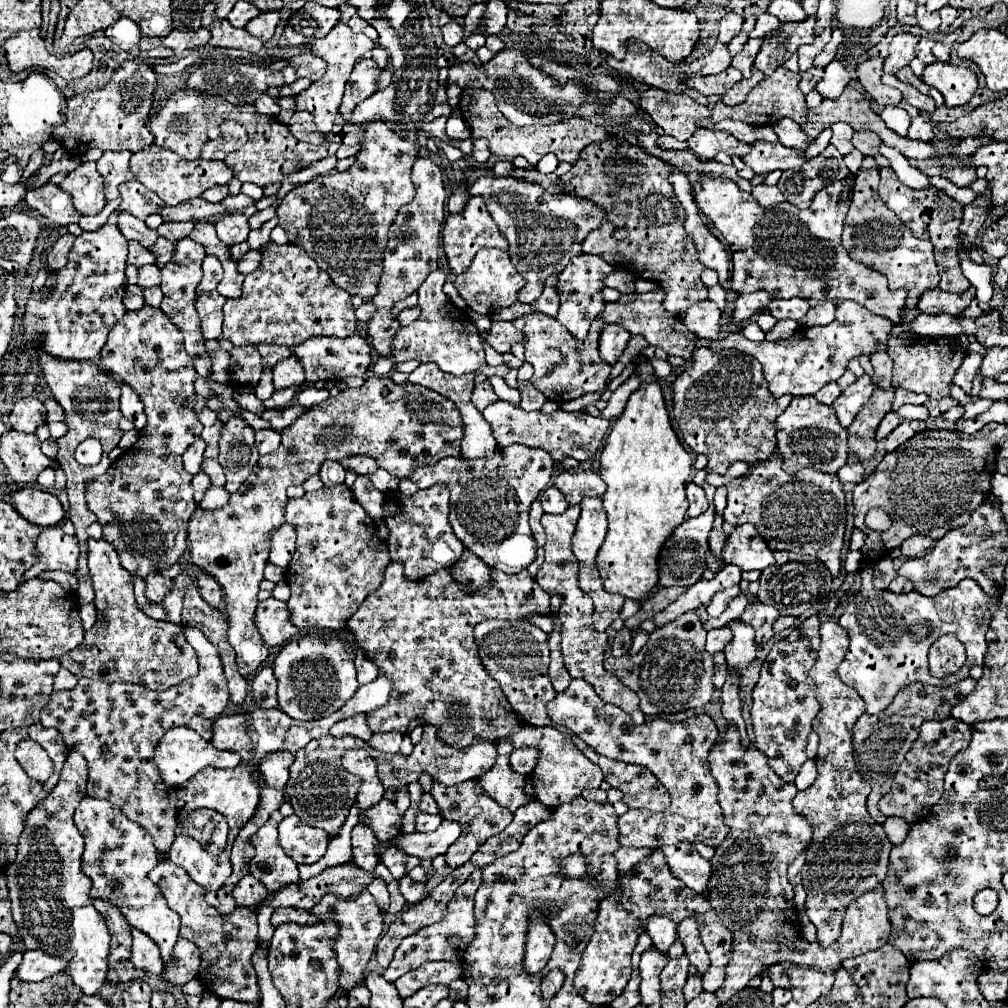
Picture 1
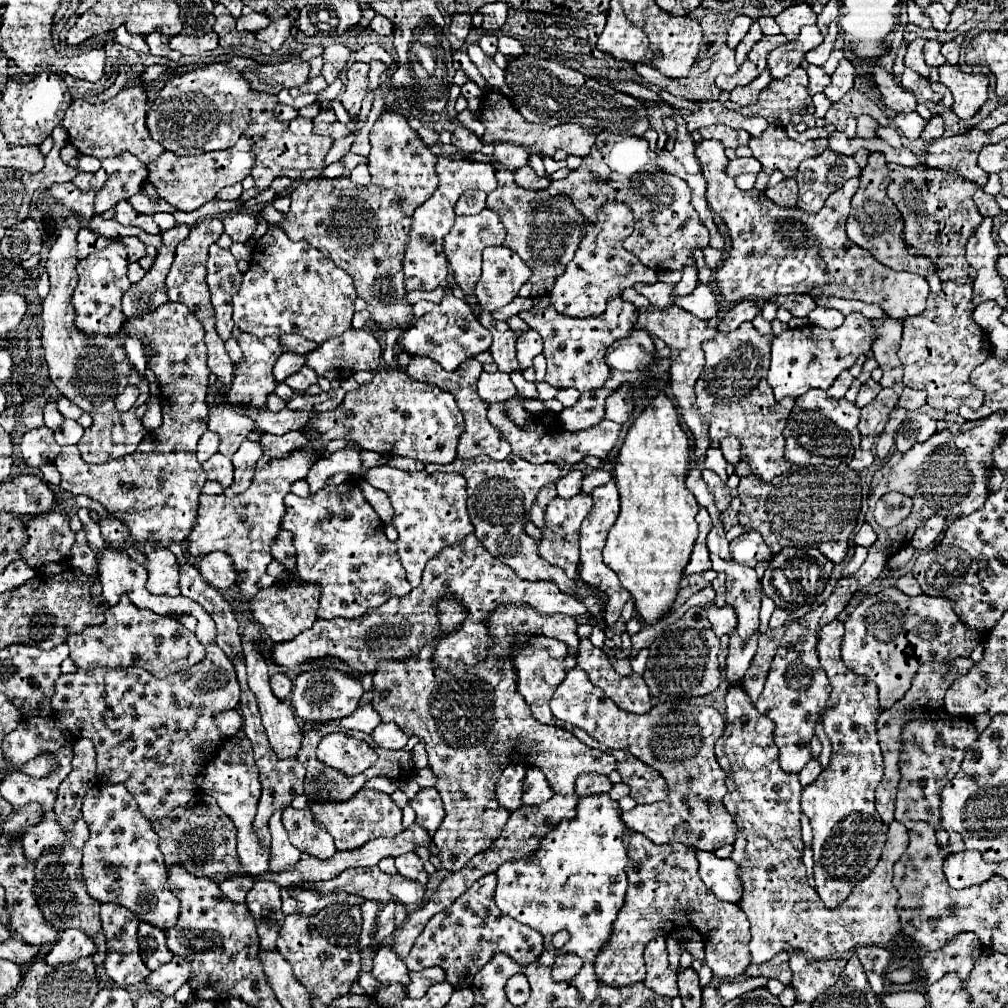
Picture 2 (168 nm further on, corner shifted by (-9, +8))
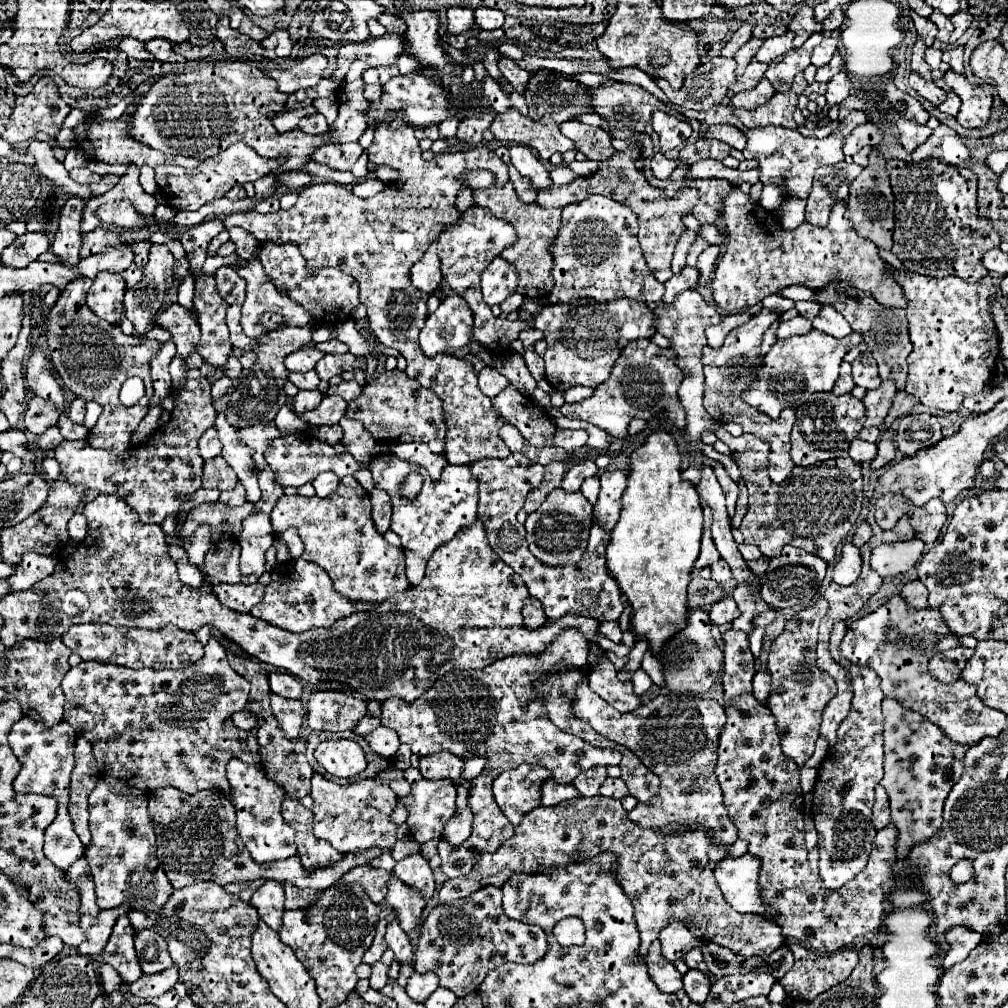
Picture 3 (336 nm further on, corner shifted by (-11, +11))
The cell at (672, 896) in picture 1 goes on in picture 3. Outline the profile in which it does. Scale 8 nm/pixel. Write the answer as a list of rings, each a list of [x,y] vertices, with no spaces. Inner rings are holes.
[[[600,795],[580,797],[556,807],[538,807],[524,815],[520,827],[514,829],[514,837],[504,843],[500,851],[480,855],[476,867],[472,867],[466,877],[444,881],[438,897],[440,903],[456,901],[486,885],[504,887],[514,873],[534,875],[550,867],[560,869],[568,863],[582,863],[584,859],[612,851],[616,855],[614,875],[636,913],[642,957],[658,933],[674,921],[684,923],[696,939],[714,941],[744,957],[768,957],[782,947],[784,935],[776,923],[760,915],[742,915],[726,903],[714,879],[714,867],[730,855],[730,845],[714,845],[710,841],[710,831],[702,825],[686,825],[682,837],[672,833],[674,829],[674,825],[668,825],[662,831],[644,829],[628,819],[628,813],[618,799]]]

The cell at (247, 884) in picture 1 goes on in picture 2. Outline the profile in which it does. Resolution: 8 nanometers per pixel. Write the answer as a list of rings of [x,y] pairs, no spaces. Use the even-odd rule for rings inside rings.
[[[256,880],[246,896],[246,904],[258,926],[260,948],[264,952],[276,950],[276,938],[284,922],[280,910],[280,886],[270,880]]]

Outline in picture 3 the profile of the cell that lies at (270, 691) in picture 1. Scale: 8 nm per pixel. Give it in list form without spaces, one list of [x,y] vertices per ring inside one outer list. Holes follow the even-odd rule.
[[[272,671],[270,677],[270,689],[280,695],[280,697],[286,697],[286,699],[300,699],[304,695],[304,687],[298,679],[294,679],[292,675],[288,673],[282,673],[282,671]]]

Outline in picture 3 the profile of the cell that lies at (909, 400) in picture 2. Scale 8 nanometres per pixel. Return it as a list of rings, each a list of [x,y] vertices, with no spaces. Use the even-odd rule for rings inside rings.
[[[898,391],[896,397],[894,397],[892,407],[890,407],[890,411],[888,411],[888,417],[884,419],[884,423],[882,423],[878,429],[880,429],[880,431],[886,431],[894,419],[908,415],[914,405],[916,405],[916,399],[912,399],[906,391]]]

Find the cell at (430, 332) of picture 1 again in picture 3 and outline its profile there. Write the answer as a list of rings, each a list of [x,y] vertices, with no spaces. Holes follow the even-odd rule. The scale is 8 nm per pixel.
[[[458,295],[446,297],[440,307],[428,315],[424,329],[420,331],[420,349],[424,355],[436,353],[454,355],[460,347],[470,343],[472,337],[472,311]]]

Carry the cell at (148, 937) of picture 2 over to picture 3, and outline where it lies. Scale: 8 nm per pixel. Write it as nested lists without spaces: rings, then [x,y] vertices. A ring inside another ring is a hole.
[[[154,931],[136,933],[136,955],[144,973],[160,973],[172,967],[166,941]]]

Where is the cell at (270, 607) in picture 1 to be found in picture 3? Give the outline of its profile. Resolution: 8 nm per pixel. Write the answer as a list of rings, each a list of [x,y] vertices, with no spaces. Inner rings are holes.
[[[298,557],[284,565],[276,565],[272,569],[272,581],[266,585],[264,599],[250,613],[254,617],[260,617],[260,619],[280,627],[280,629],[286,629],[292,633],[302,633],[312,627],[332,627],[338,619],[348,617],[352,613],[370,611],[376,605],[378,603],[350,601],[350,599],[338,595],[332,587],[328,573],[322,567]]]

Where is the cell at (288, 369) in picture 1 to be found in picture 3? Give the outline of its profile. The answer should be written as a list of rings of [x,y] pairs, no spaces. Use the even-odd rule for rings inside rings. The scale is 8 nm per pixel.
[[[314,371],[308,373],[290,373],[290,381],[298,387],[298,389],[316,389],[320,379]]]

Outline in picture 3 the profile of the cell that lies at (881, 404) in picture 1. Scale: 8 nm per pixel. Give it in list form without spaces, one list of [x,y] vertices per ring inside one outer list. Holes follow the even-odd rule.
[[[892,379],[882,381],[882,385],[878,389],[872,389],[864,395],[864,405],[866,405],[866,427],[870,425],[880,425],[892,405],[892,399],[896,395],[896,385],[892,383]]]

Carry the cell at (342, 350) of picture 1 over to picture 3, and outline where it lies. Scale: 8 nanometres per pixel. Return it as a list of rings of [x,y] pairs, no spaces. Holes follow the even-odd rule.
[[[346,353],[346,355],[324,355],[316,363],[316,373],[322,381],[328,381],[334,375],[342,375],[344,371],[352,371],[356,367],[362,367],[362,365],[350,353]]]

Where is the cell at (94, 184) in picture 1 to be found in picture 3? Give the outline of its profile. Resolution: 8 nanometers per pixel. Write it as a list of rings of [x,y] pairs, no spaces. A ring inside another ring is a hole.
[[[84,167],[84,169],[72,169],[72,171],[70,171],[70,177],[72,177],[74,181],[78,181],[78,183],[88,183],[88,185],[102,179],[98,173],[92,173],[92,171],[86,169],[86,167]]]

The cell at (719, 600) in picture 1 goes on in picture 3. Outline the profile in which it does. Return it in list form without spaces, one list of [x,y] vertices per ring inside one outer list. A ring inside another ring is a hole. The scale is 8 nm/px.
[[[722,559],[718,561],[718,563],[712,564],[712,579],[714,581],[718,581],[718,583],[726,583],[726,581],[730,581],[732,579],[732,573],[730,573],[730,567],[728,567],[728,563],[724,563]]]

